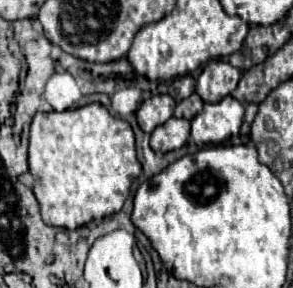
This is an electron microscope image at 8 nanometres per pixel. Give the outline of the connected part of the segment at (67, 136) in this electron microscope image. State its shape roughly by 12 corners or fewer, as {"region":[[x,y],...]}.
{"region":[[105,105],[37,113],[33,193],[47,225],[121,211],[135,133]]}

